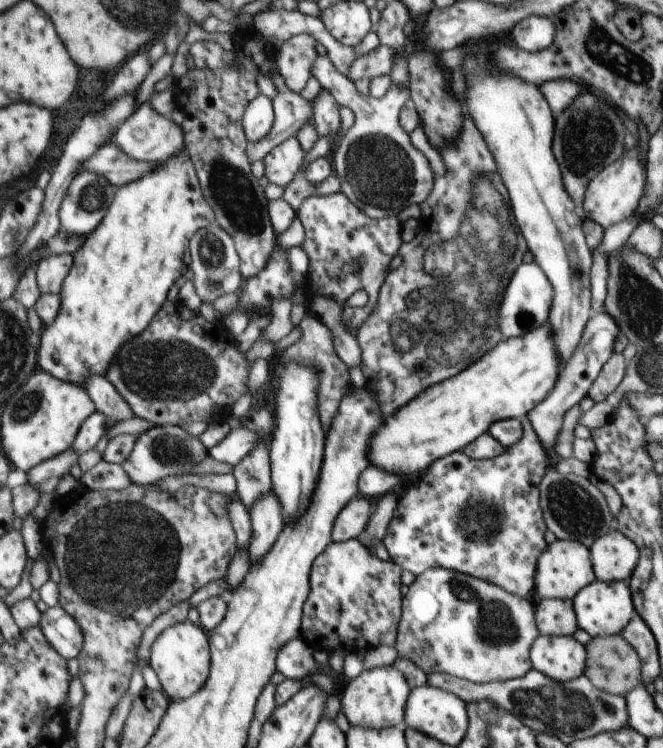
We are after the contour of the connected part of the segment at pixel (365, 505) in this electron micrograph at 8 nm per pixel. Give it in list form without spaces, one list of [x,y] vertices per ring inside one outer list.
[[[366,498],[350,500],[334,521],[331,532],[333,542],[344,542],[360,536],[367,530],[370,516],[372,516],[372,506]]]

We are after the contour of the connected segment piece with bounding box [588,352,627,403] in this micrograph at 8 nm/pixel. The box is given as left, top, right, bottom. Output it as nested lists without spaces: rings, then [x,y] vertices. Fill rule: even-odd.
[[[614,352],[610,360],[602,367],[600,374],[592,383],[588,396],[594,400],[595,403],[606,400],[609,394],[612,394],[616,387],[625,375],[627,361],[622,356],[622,353]]]

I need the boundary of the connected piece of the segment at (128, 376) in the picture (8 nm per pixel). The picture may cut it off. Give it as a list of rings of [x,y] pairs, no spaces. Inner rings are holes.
[[[178,300],[168,301],[154,316],[146,332],[141,332],[134,340],[120,347],[105,377],[132,407],[135,416],[154,424],[154,427],[179,425],[180,422],[222,422],[231,416],[232,405],[236,400],[248,392],[251,364],[247,356],[236,347],[234,338],[224,327],[223,318],[208,321],[200,312],[193,312]]]

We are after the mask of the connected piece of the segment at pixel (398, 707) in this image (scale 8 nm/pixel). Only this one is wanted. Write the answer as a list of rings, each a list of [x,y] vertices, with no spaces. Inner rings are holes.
[[[394,666],[363,670],[358,677],[349,679],[342,692],[341,710],[350,726],[383,729],[404,726],[404,715],[410,686],[406,678]]]

